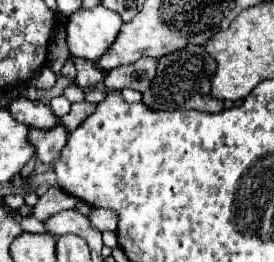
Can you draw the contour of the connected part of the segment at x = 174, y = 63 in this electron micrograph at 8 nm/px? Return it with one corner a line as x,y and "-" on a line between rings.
188,44
186,48
166,54
158,60
158,72
150,90
144,92
144,104
154,110
202,110
222,112
224,102
210,94
212,78
216,74
216,60
204,50
204,46

